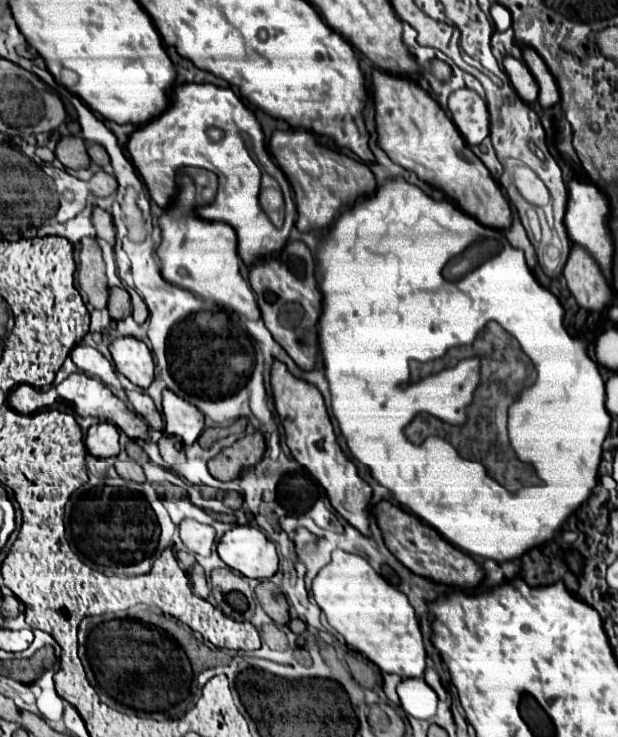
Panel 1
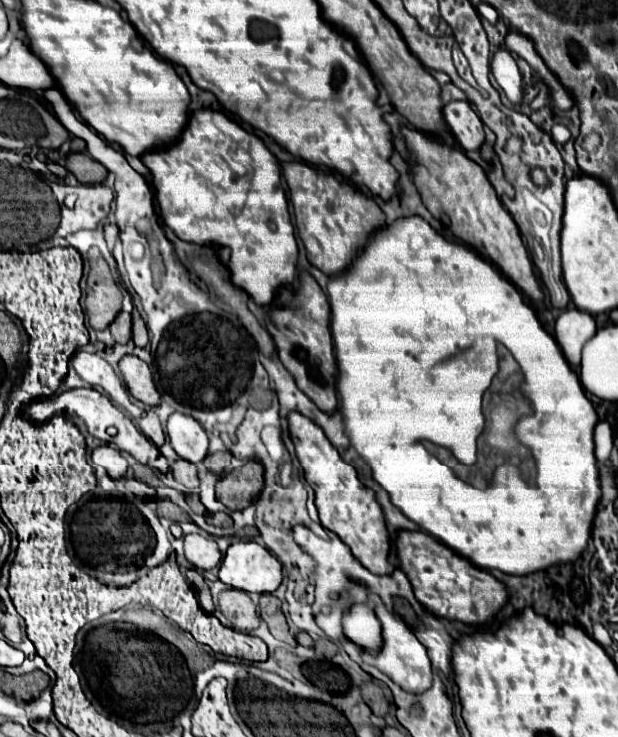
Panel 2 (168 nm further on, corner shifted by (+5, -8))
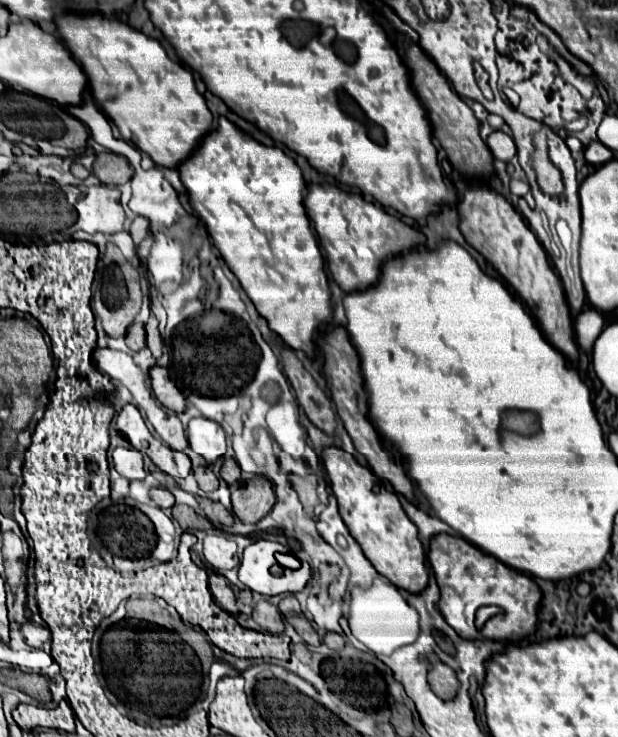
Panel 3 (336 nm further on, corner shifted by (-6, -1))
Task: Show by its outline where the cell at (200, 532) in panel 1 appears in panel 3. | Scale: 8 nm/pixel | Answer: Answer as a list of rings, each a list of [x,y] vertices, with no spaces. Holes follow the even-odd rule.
[[[222,535],[204,537],[204,557],[214,569],[232,569],[240,563],[236,555],[236,543]]]

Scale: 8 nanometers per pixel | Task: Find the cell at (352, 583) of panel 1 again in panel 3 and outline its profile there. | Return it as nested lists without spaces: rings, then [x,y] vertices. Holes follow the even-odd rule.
[[[432,653],[430,659],[430,673],[428,673],[428,683],[430,683],[430,689],[442,697],[442,699],[452,699],[456,695],[456,689],[458,689],[458,679],[456,679],[456,673],[438,659],[438,655]]]

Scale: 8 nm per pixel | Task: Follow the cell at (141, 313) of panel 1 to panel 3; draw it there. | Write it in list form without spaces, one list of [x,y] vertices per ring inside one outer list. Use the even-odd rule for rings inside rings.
[[[150,315],[148,323],[146,323],[146,347],[152,351],[152,355],[158,359],[162,353],[162,339],[158,333],[158,321],[154,315]]]

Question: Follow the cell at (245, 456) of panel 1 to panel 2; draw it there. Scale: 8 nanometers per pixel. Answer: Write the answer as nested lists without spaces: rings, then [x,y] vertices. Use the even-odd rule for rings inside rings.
[[[249,460],[245,466],[225,474],[215,490],[217,500],[225,504],[229,510],[243,510],[247,508],[263,488],[263,466],[257,460]]]

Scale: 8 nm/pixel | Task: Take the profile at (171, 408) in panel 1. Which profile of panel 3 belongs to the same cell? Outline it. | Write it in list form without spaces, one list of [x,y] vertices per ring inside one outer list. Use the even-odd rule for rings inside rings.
[[[194,417],[188,423],[188,443],[190,449],[202,455],[208,463],[218,461],[226,455],[226,435],[224,429],[204,417]]]

